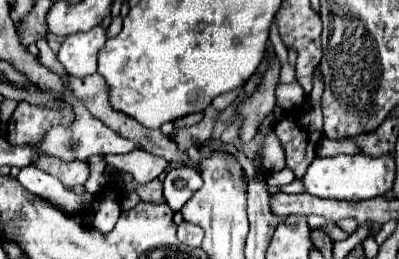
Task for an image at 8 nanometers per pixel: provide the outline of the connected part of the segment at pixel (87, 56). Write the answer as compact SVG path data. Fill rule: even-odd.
M101 25L87 33L69 35L63 41L57 57L69 75L87 77L97 71L97 53L105 45L105 41L107 41L107 29Z

